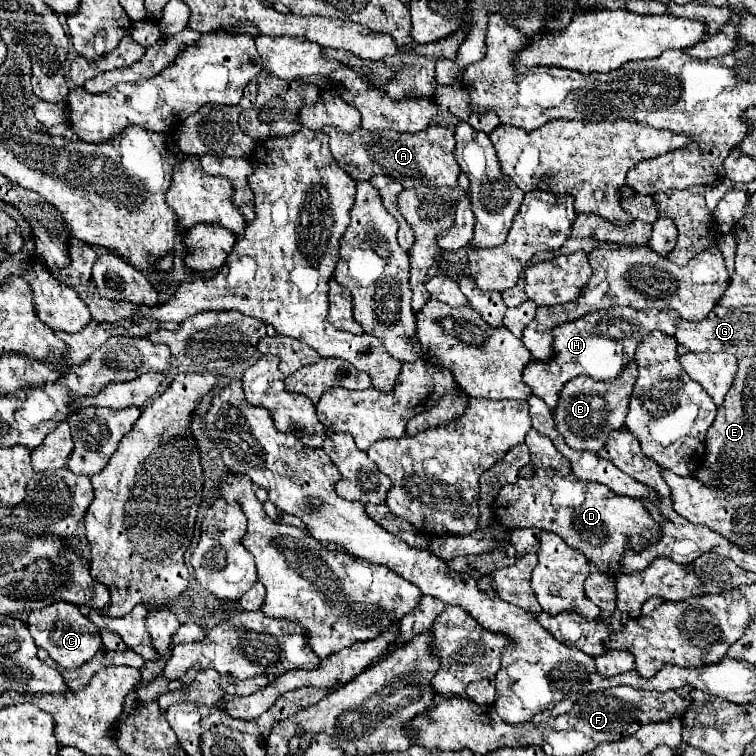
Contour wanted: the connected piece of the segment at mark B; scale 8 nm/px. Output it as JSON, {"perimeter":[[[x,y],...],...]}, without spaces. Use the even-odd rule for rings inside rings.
{"perimeter":[[[629,362],[629,366],[625,366],[621,376],[611,382],[597,382],[597,380],[591,380],[589,376],[577,376],[577,378],[569,380],[565,384],[565,388],[561,390],[559,406],[553,412],[557,430],[563,434],[565,442],[573,450],[599,452],[601,446],[605,444],[607,434],[625,426],[629,396],[631,396],[635,380],[637,380],[635,362]]]}

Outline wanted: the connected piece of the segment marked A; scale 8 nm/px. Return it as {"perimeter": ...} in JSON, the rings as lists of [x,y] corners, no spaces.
{"perimeter":[[[431,124],[413,136],[409,136],[409,132],[365,132],[363,128],[357,128],[357,132],[337,132],[337,128],[323,128],[323,132],[329,136],[333,158],[353,180],[369,180],[375,174],[383,174],[403,184],[403,188],[413,188],[419,184],[457,186],[457,176],[461,170],[453,156],[455,138],[451,128]]]}

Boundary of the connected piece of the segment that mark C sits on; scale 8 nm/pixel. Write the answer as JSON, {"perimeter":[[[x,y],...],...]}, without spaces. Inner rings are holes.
{"perimeter":[[[61,602],[51,604],[41,610],[33,610],[27,620],[27,628],[35,640],[35,644],[49,652],[49,656],[63,668],[79,668],[89,658],[95,656],[95,652],[101,648],[101,636],[97,626],[81,614],[81,610],[75,604]]]}

